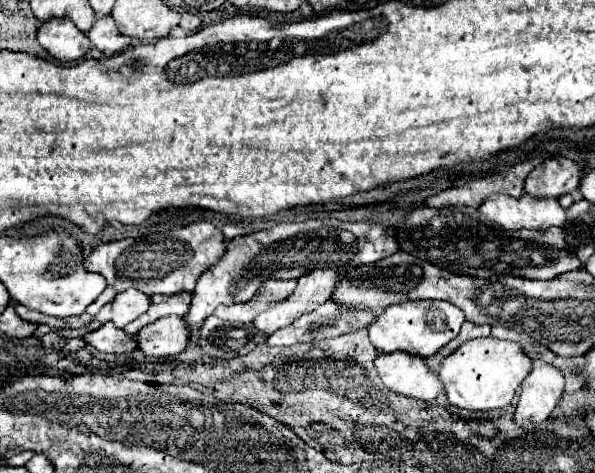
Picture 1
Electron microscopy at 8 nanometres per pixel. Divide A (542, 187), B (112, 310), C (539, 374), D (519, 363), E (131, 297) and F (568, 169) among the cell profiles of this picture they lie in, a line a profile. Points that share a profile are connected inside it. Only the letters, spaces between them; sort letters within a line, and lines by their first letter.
A F
B E
C
D

